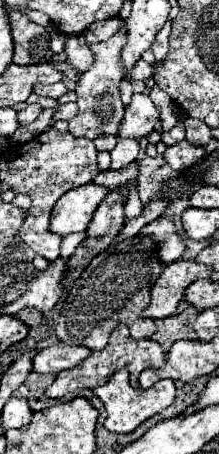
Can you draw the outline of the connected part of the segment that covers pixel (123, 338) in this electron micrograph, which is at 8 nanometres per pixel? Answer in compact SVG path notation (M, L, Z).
M118 324L112 334L110 334L110 340L106 344L104 350L98 350L98 352L92 352L90 358L86 358L84 362L80 362L78 366L70 368L70 370L64 370L62 374L56 376L54 384L46 388L46 396L48 398L62 398L74 390L80 390L80 388L88 388L88 390L94 390L98 386L104 386L112 374L120 368L128 368L130 372L130 386L138 386L138 376L144 368L162 368L166 364L166 354L162 352L160 344L154 342L154 340L134 340L130 336L130 330L126 324Z

